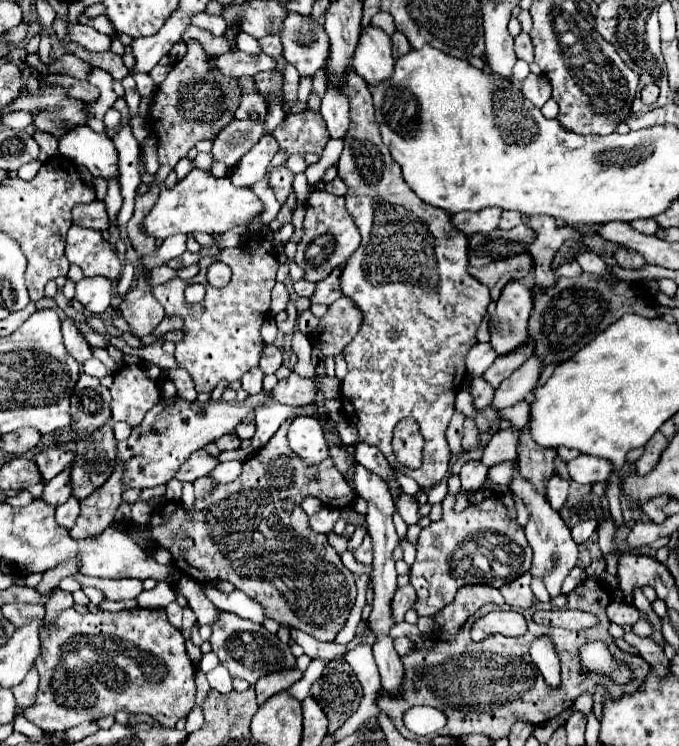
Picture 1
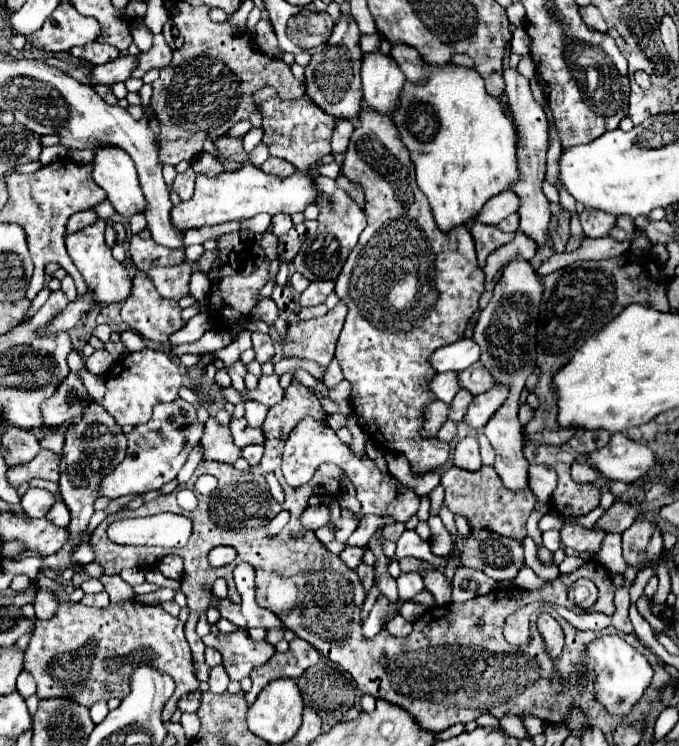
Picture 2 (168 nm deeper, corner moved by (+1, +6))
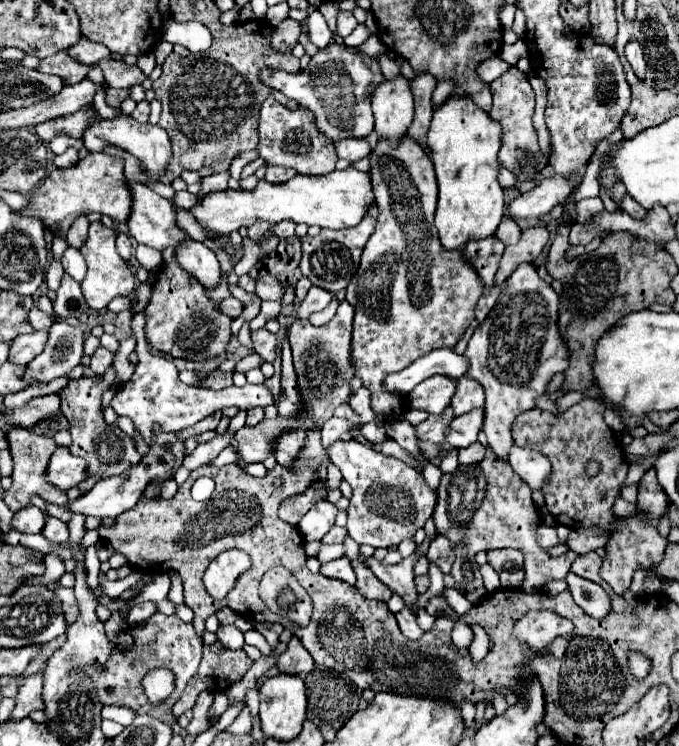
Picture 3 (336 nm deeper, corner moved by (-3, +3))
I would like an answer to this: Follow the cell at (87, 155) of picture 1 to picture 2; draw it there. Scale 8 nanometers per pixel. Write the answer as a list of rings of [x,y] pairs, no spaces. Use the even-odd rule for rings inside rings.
[[[96,150],[94,154],[94,172],[92,172],[94,182],[108,194],[110,204],[122,218],[132,218],[134,214],[144,214],[146,212],[146,198],[142,194],[142,188],[138,184],[136,168],[132,158],[124,150]]]

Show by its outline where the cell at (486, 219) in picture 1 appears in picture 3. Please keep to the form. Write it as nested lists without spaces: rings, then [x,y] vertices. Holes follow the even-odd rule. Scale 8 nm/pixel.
[[[552,175],[542,185],[536,185],[534,189],[520,193],[516,199],[512,199],[506,205],[506,215],[510,219],[542,217],[550,213],[556,205],[562,205],[564,199],[570,195],[572,187],[574,183],[570,179],[564,179],[562,175]]]

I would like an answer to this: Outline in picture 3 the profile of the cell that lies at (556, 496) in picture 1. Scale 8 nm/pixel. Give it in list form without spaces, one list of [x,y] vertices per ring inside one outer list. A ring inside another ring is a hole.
[[[514,447],[510,451],[508,463],[514,469],[514,473],[530,485],[532,491],[540,491],[546,483],[546,477],[550,477],[550,473],[552,473],[550,461],[546,457],[542,457],[538,451],[530,451],[530,449]]]

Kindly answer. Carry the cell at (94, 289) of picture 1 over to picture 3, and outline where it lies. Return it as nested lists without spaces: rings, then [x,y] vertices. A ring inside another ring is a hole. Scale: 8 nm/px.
[[[44,329],[16,337],[16,341],[10,347],[10,359],[14,363],[28,365],[36,355],[42,353],[46,341],[48,341],[48,331],[44,331]]]

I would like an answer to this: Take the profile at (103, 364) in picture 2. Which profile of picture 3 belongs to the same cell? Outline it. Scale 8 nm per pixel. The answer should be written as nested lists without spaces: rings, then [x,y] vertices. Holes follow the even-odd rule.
[[[98,347],[98,349],[94,351],[94,355],[92,355],[92,361],[90,361],[92,373],[94,373],[94,375],[104,375],[104,373],[110,369],[112,359],[114,359],[114,355],[112,355],[108,349]]]

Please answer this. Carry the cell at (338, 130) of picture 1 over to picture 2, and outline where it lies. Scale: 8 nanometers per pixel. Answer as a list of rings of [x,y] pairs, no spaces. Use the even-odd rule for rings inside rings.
[[[350,120],[336,122],[336,130],[332,136],[332,154],[344,154],[346,152],[346,146],[350,142],[352,132],[354,132],[354,122],[350,122]]]

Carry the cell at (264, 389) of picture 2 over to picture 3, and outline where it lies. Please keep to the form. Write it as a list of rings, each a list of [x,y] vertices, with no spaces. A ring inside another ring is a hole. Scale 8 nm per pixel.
[[[134,313],[132,329],[134,329],[134,337],[138,339],[138,345],[136,345],[138,363],[136,363],[134,375],[130,377],[128,383],[122,385],[122,389],[114,395],[110,405],[114,407],[114,411],[118,415],[128,415],[148,443],[150,443],[152,429],[156,425],[160,425],[164,431],[180,431],[180,429],[196,425],[198,421],[202,421],[204,417],[208,417],[216,411],[222,411],[222,409],[232,407],[232,405],[238,407],[238,409],[254,409],[254,407],[268,407],[268,405],[276,403],[276,399],[274,399],[274,395],[272,395],[272,391],[268,389],[266,383],[244,385],[244,387],[230,385],[230,387],[220,389],[220,391],[184,385],[176,375],[174,361],[164,357],[164,355],[154,355],[150,351],[148,341],[146,341],[140,327],[144,327],[144,315]]]

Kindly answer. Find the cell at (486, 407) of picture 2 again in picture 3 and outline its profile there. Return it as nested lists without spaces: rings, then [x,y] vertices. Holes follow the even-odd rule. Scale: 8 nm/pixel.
[[[474,409],[474,413],[464,413],[462,417],[456,417],[446,431],[446,441],[456,449],[472,445],[482,431],[482,413],[484,409]]]

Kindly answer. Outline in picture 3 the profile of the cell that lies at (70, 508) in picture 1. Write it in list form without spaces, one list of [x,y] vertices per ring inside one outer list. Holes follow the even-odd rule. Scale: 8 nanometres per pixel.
[[[48,517],[46,519],[46,525],[42,529],[42,535],[52,541],[52,543],[64,543],[68,539],[68,525],[56,517]]]

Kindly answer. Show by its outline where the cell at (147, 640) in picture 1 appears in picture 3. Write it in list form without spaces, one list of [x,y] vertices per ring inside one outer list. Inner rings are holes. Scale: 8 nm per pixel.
[[[154,613],[146,623],[136,625],[132,629],[124,629],[116,637],[116,641],[112,643],[110,661],[106,661],[106,665],[86,665],[86,669],[82,669],[82,673],[86,673],[86,677],[90,677],[94,681],[94,689],[98,689],[98,697],[102,697],[102,705],[130,707],[136,713],[148,713],[148,715],[172,725],[172,723],[176,723],[172,707],[184,693],[184,687],[188,685],[188,681],[194,677],[194,673],[200,665],[200,659],[202,659],[202,639],[196,635],[194,627],[190,623],[184,623],[176,615],[168,617],[162,613]],[[160,665],[174,671],[176,689],[168,701],[164,701],[158,707],[150,707],[150,703],[146,701],[146,697],[142,693],[140,679],[142,679],[142,675],[146,675],[146,671],[160,667]]]

